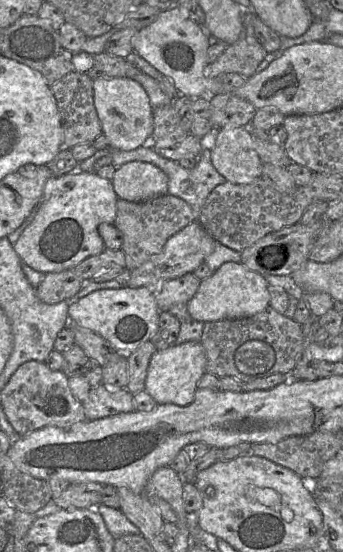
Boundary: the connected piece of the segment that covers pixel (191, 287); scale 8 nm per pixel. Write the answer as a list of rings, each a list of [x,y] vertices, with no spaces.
[[[193,273],[161,282],[154,288],[159,310],[167,312],[175,304],[187,304],[198,291],[200,283],[201,281]]]

